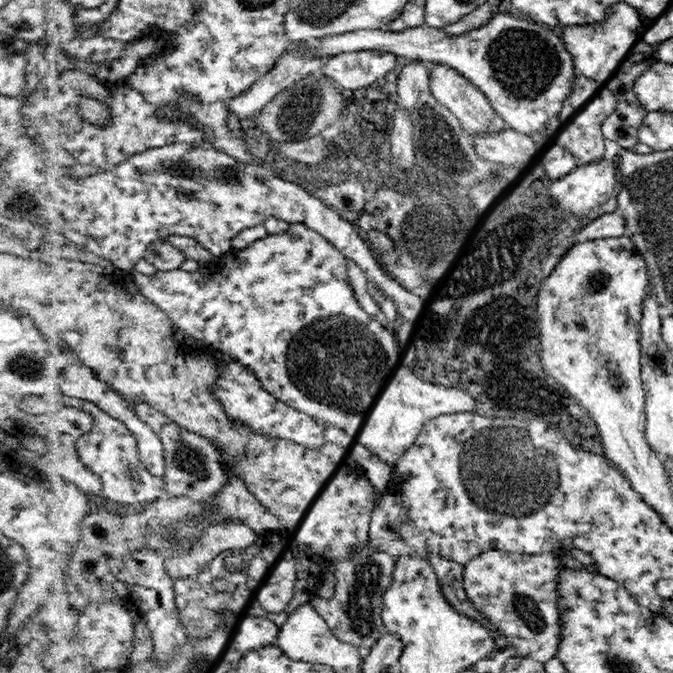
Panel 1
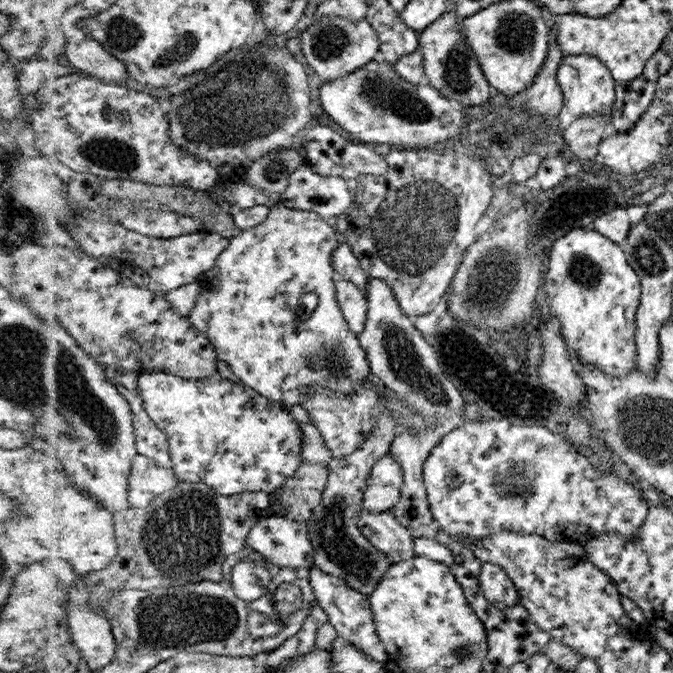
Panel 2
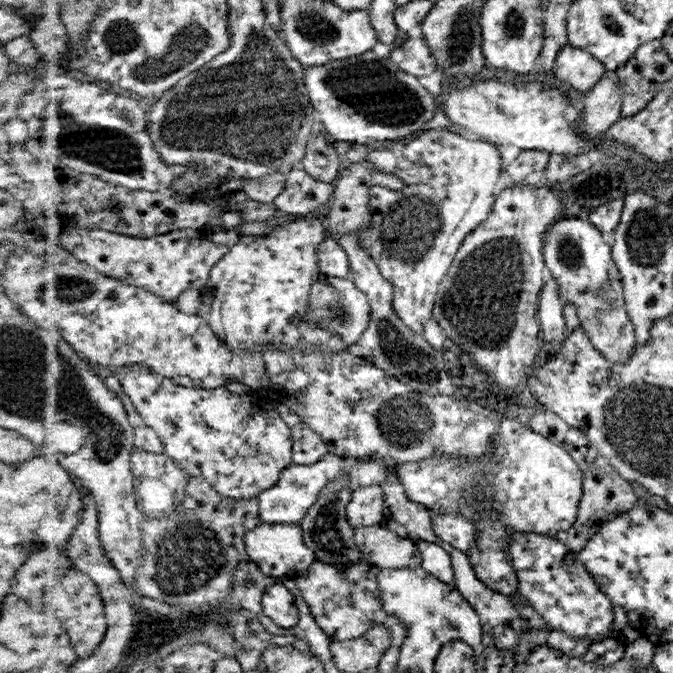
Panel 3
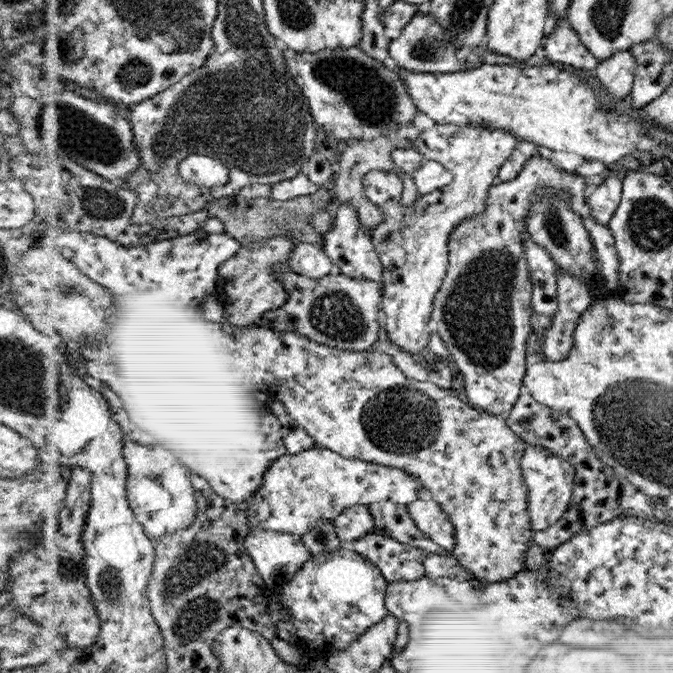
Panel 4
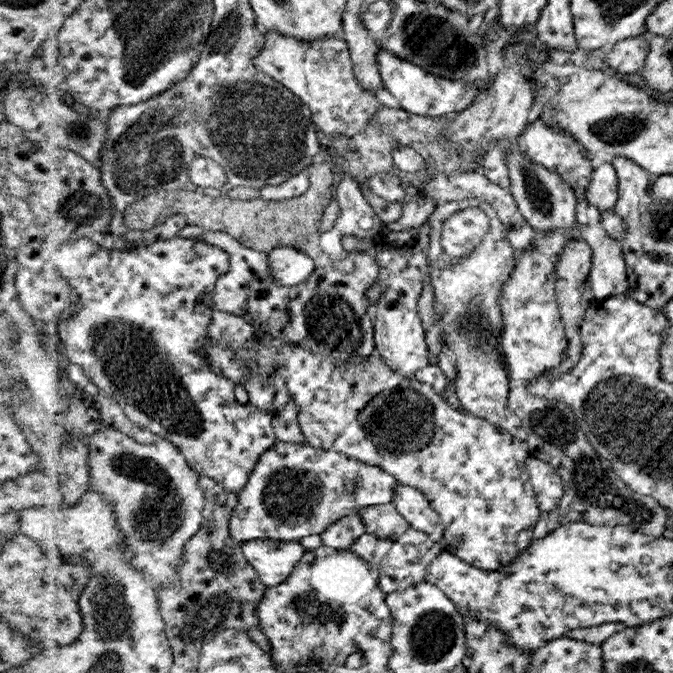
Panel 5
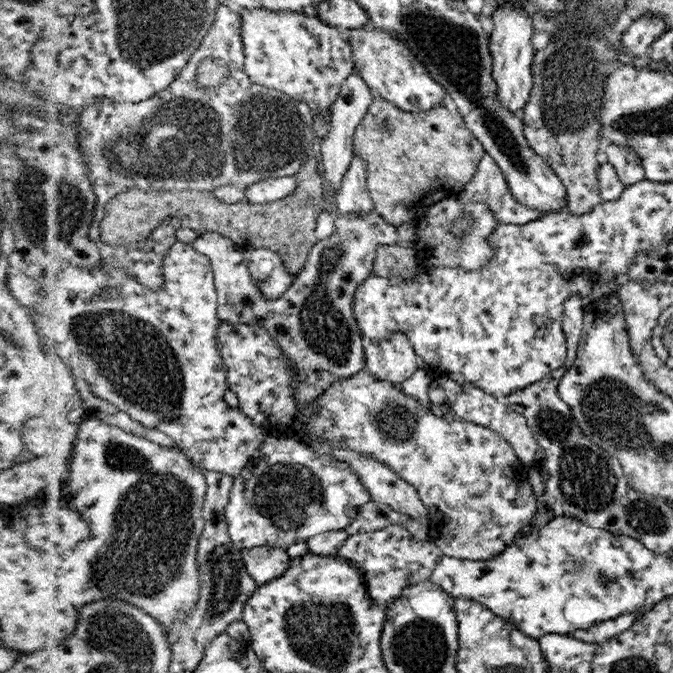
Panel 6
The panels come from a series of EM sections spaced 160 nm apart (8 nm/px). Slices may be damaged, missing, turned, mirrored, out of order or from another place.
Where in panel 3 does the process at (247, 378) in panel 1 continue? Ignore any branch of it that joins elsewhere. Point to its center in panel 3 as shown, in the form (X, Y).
(241, 447)

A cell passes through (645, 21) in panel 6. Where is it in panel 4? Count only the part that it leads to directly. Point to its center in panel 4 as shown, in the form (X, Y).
(616, 74)

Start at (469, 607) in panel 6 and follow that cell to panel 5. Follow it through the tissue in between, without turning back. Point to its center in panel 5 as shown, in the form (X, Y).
(497, 667)

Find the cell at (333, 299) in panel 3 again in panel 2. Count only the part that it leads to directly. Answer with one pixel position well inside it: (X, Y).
(352, 301)

